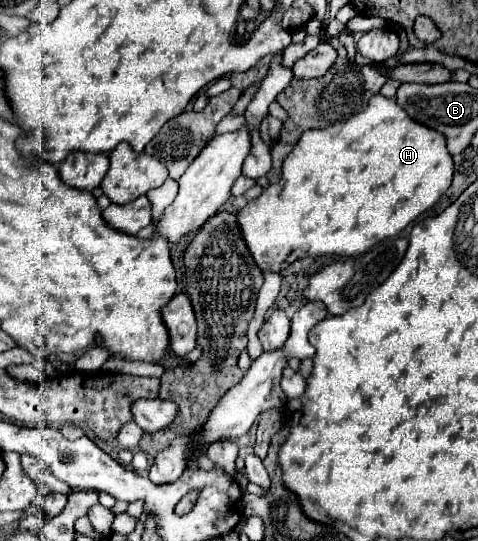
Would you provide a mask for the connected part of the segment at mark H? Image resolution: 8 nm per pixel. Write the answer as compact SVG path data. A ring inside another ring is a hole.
M375 95L367 109L349 121L303 133L295 149L287 155L287 161L283 161L279 183L265 187L257 199L251 199L237 213L237 221L243 239L247 239L247 249L261 271L269 271L275 265L291 265L301 257L357 257L375 243L395 237L415 217L433 207L451 185L451 179L453 159L447 151L445 137L411 121L397 107L395 99Z

